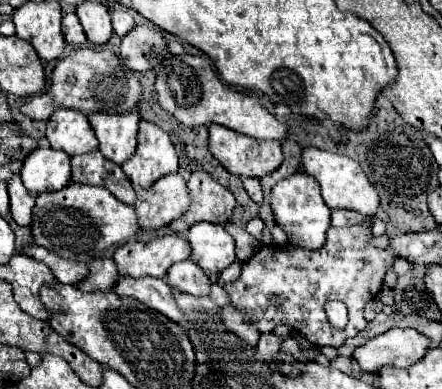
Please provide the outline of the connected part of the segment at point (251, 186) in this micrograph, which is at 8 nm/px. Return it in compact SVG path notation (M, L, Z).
M245 177L245 179L243 179L243 185L245 185L249 197L251 197L255 203L261 205L261 203L263 203L263 191L261 191L261 183L259 183L259 179Z

